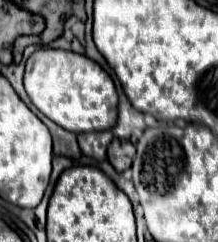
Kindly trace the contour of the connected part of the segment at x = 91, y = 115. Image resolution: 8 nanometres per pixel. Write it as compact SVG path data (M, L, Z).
M39 49L25 67L25 91L31 103L71 133L103 131L117 123L117 89L99 63L87 55L63 49Z

